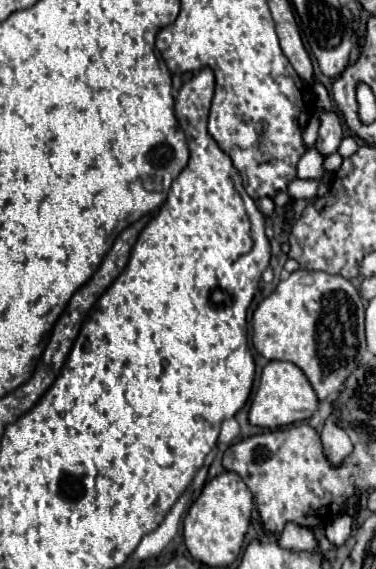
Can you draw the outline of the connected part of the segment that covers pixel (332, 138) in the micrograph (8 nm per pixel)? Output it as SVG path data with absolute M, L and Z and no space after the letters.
M318 110L316 116L320 118L320 134L318 134L318 140L314 144L314 148L324 154L324 156L330 156L338 150L340 146L340 140L342 140L342 126L340 126L340 120L334 112L322 112Z

